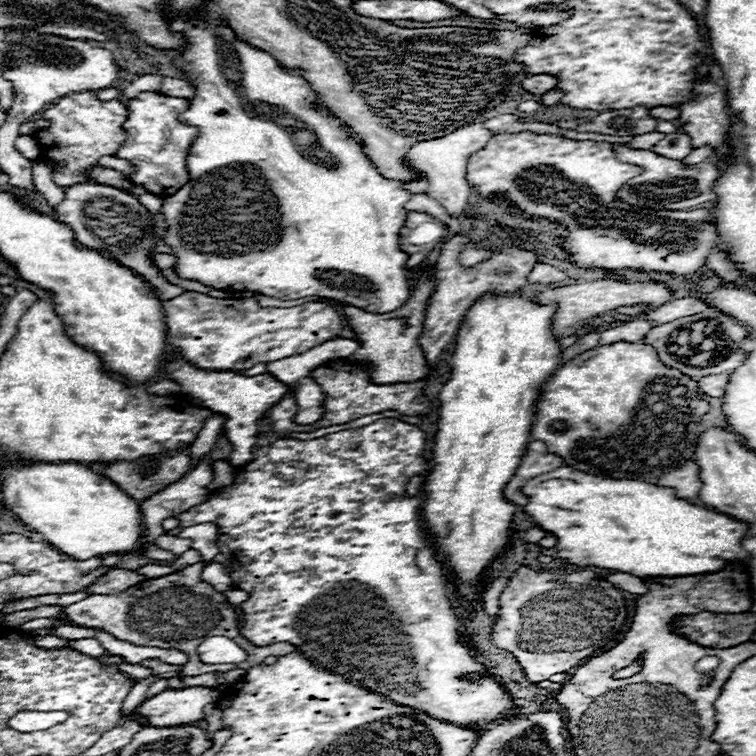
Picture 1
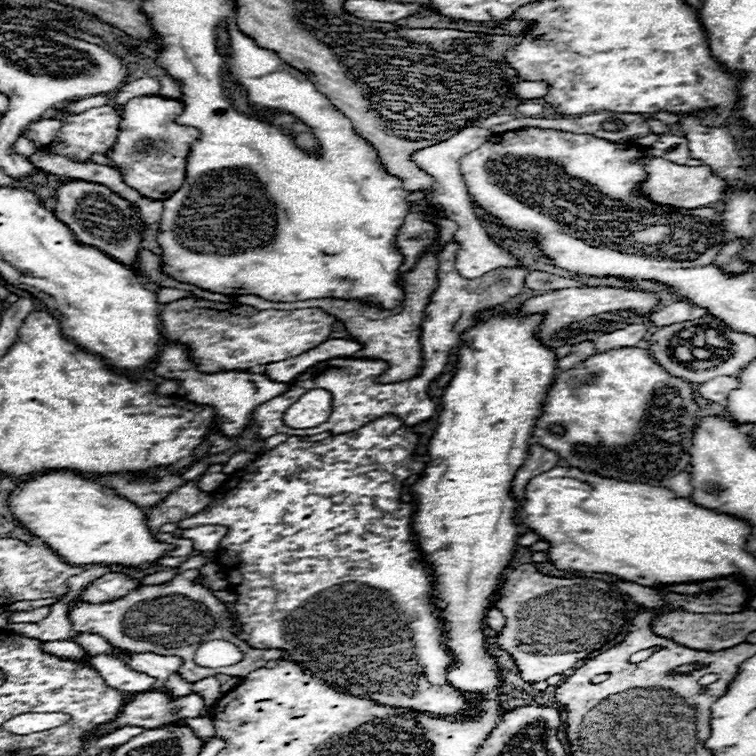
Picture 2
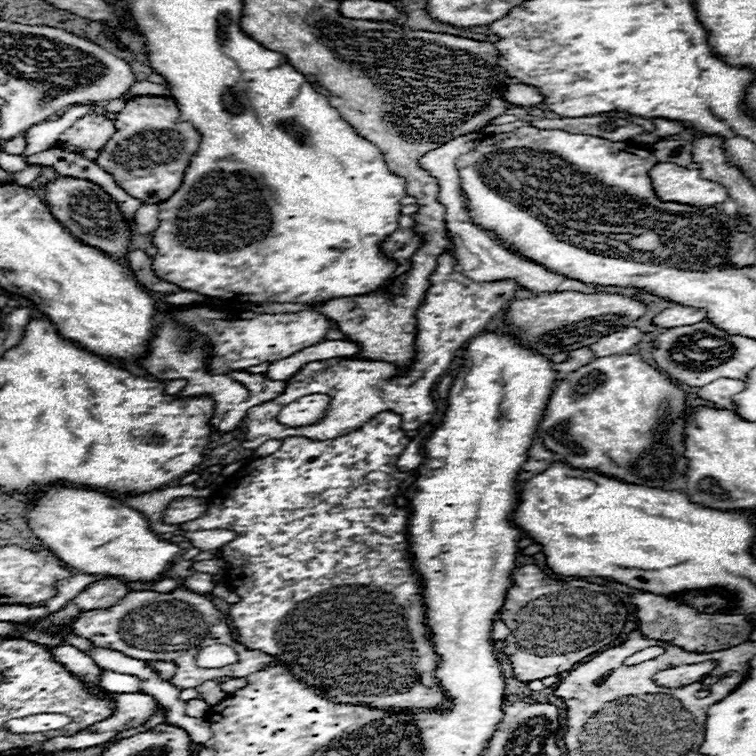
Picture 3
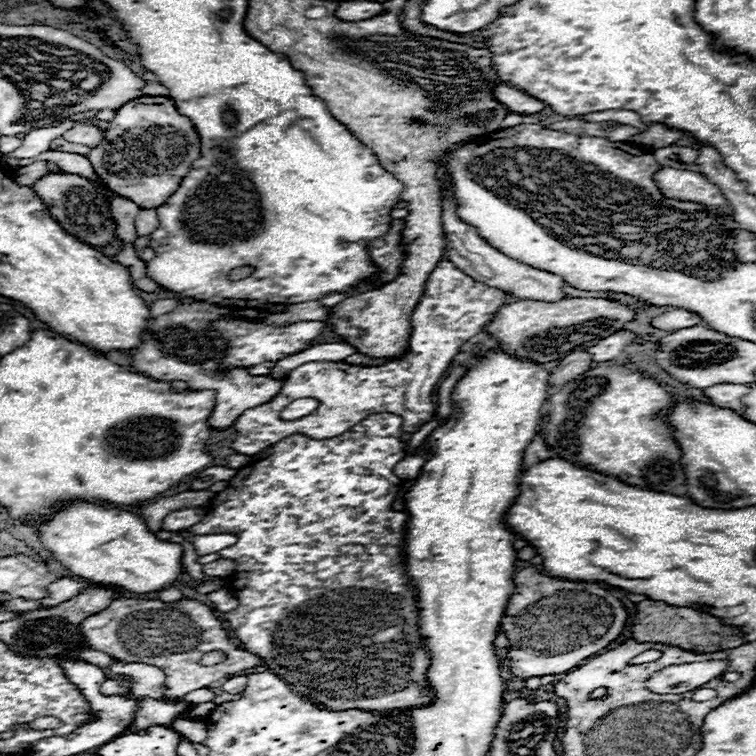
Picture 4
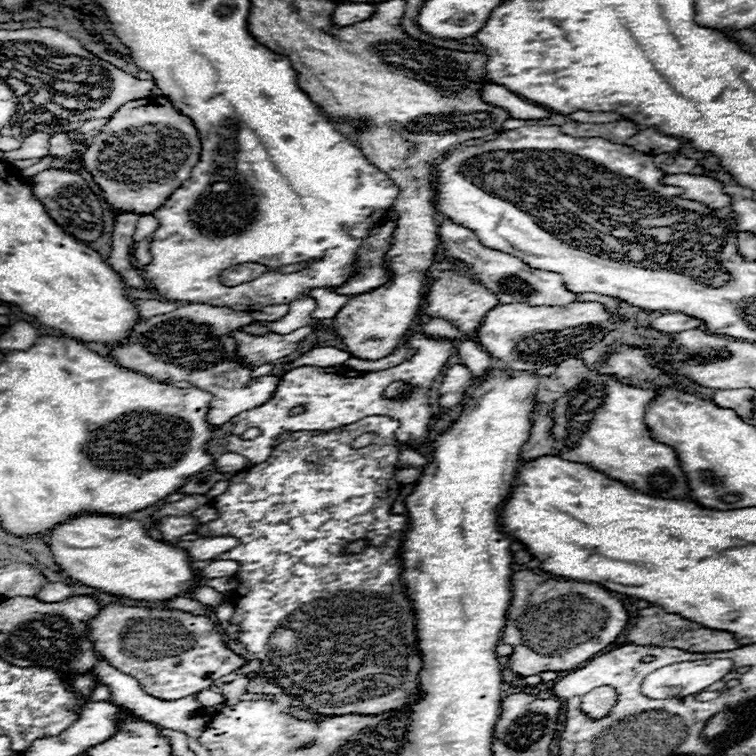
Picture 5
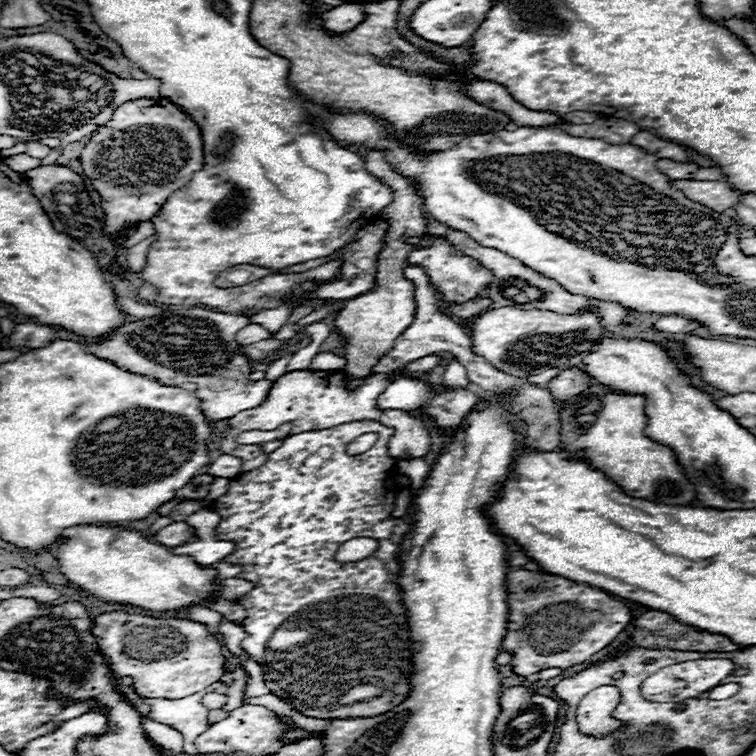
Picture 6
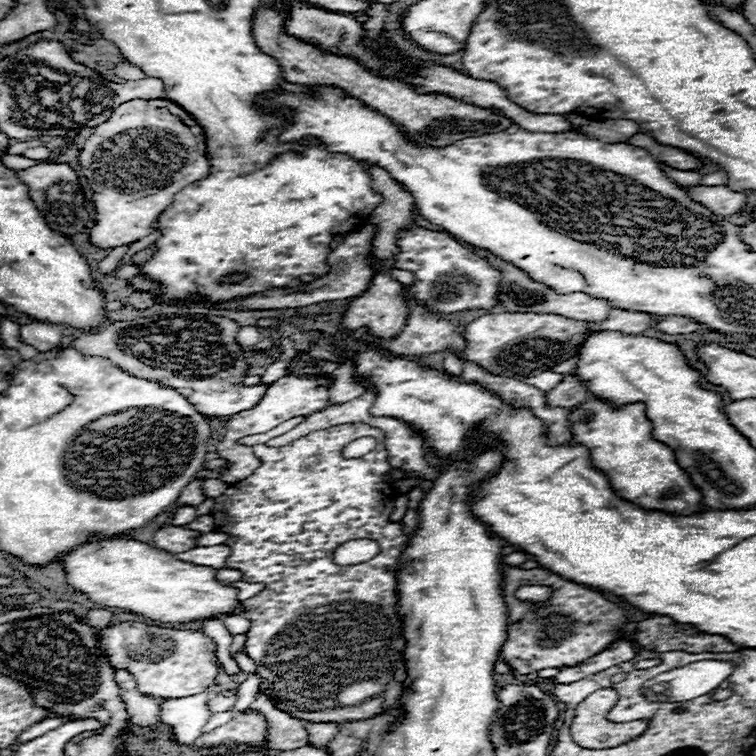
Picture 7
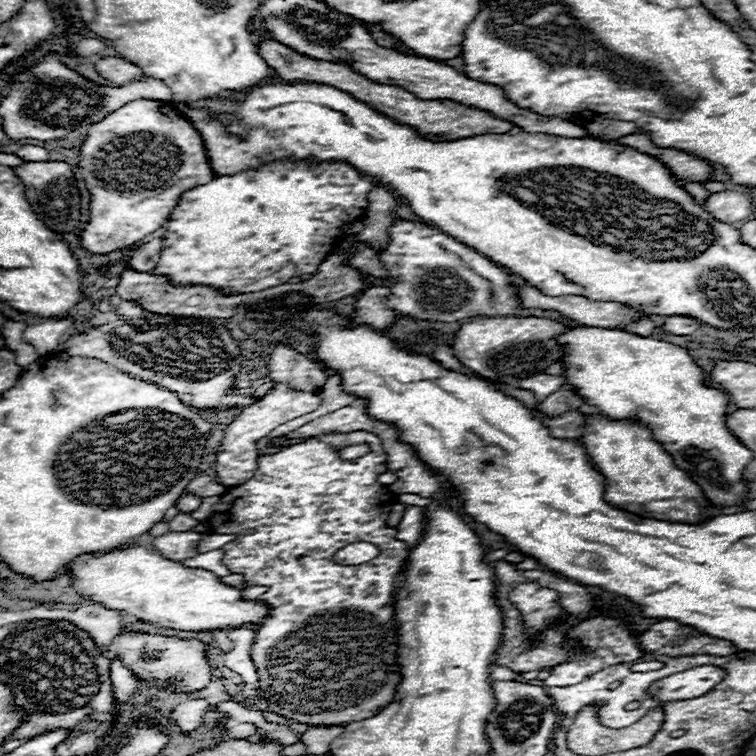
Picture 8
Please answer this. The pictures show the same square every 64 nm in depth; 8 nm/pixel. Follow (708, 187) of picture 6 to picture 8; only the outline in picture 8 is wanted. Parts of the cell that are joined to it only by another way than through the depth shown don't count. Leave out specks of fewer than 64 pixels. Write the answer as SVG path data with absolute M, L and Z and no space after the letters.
M722 192L722 194L712 194L704 204L704 210L708 210L716 220L734 224L740 220L748 220L754 212L754 206L746 194L740 192Z

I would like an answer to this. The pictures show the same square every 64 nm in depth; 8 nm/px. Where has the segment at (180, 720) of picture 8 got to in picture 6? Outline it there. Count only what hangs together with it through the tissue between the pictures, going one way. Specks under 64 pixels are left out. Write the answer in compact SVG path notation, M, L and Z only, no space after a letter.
M222 681L215 682L204 691L192 694L188 698L180 698L180 700L160 700L160 698L146 700L148 704L152 704L152 714L150 716L156 722L172 726L174 730L178 730L184 736L184 752L198 754L198 750L194 746L194 740L204 730L208 730L208 712L210 712L202 704L202 698L221 686L223 686Z

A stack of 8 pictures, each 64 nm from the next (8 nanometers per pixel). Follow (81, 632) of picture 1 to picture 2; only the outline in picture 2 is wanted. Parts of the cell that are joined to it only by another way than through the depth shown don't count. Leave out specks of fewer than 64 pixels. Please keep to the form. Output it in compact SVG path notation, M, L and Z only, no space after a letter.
M76 632L74 641L79 644L85 652L90 654L90 656L108 654L108 656L116 656L116 658L118 658L118 660L122 660L126 666L130 664L130 658L128 658L128 656L112 654L112 646L97 634Z

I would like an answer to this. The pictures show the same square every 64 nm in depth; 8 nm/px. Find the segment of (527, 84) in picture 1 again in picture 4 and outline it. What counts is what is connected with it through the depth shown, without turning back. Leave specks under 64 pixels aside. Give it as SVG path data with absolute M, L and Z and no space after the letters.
M504 84L496 86L492 90L492 96L496 102L504 104L508 108L508 112L512 112L512 114L538 114L546 108L544 102L524 94L522 90L516 90L516 88L504 86Z

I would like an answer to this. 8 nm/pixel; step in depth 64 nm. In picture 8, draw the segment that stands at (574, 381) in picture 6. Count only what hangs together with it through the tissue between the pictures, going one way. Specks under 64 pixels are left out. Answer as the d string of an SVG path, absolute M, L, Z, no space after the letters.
M562 386L558 392L550 394L550 396L538 406L538 410L540 410L544 416L548 416L548 418L558 418L558 416L562 416L562 414L566 414L566 412L578 410L582 404L584 404L584 400L582 400L580 396L576 396L576 394L572 392L572 388Z

